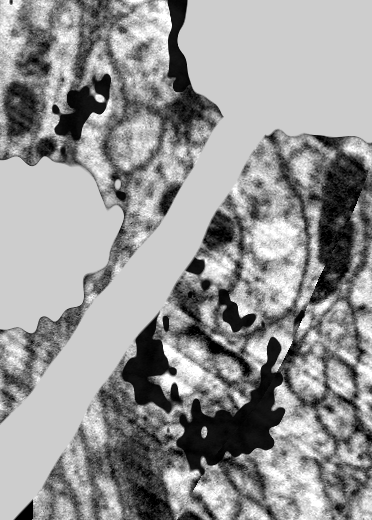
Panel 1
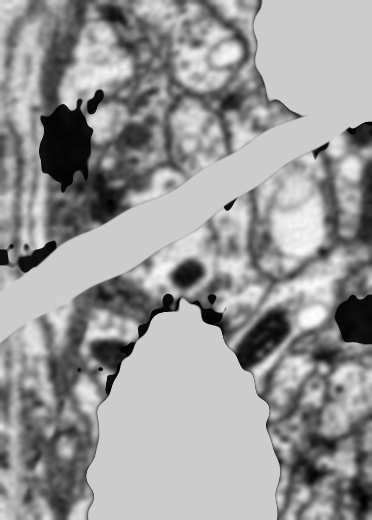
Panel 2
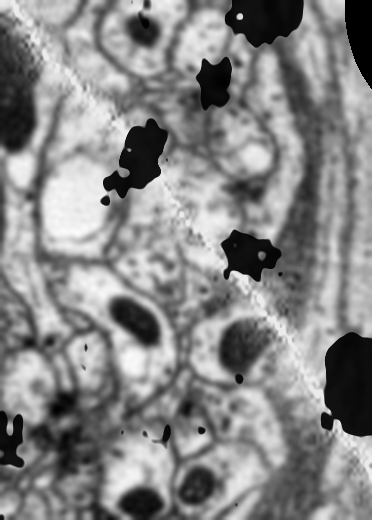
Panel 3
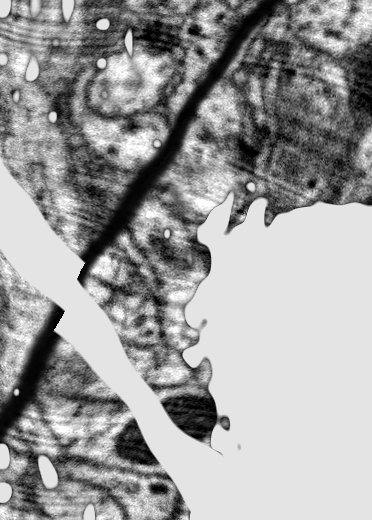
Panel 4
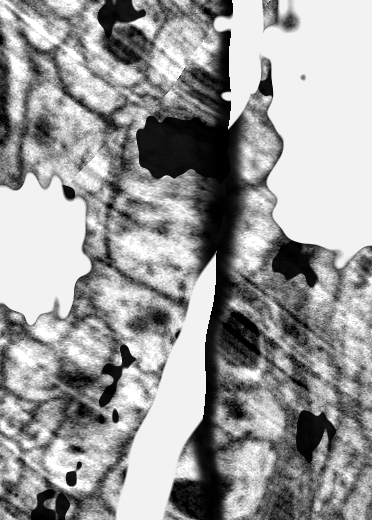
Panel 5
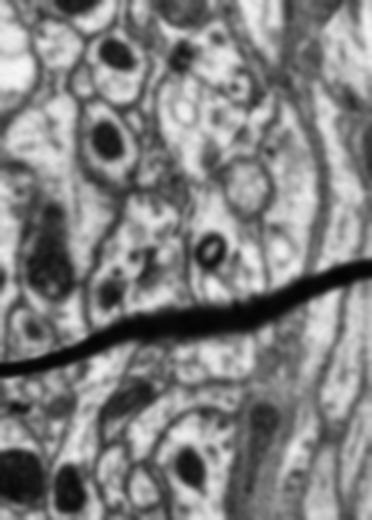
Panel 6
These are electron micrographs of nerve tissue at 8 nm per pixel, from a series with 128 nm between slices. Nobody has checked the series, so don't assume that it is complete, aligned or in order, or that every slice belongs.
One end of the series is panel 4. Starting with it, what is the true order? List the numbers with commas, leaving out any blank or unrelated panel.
4, 2, 3, 5, 1, 6

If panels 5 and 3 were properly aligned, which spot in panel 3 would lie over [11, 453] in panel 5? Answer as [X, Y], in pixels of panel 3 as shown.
[15, 482]

